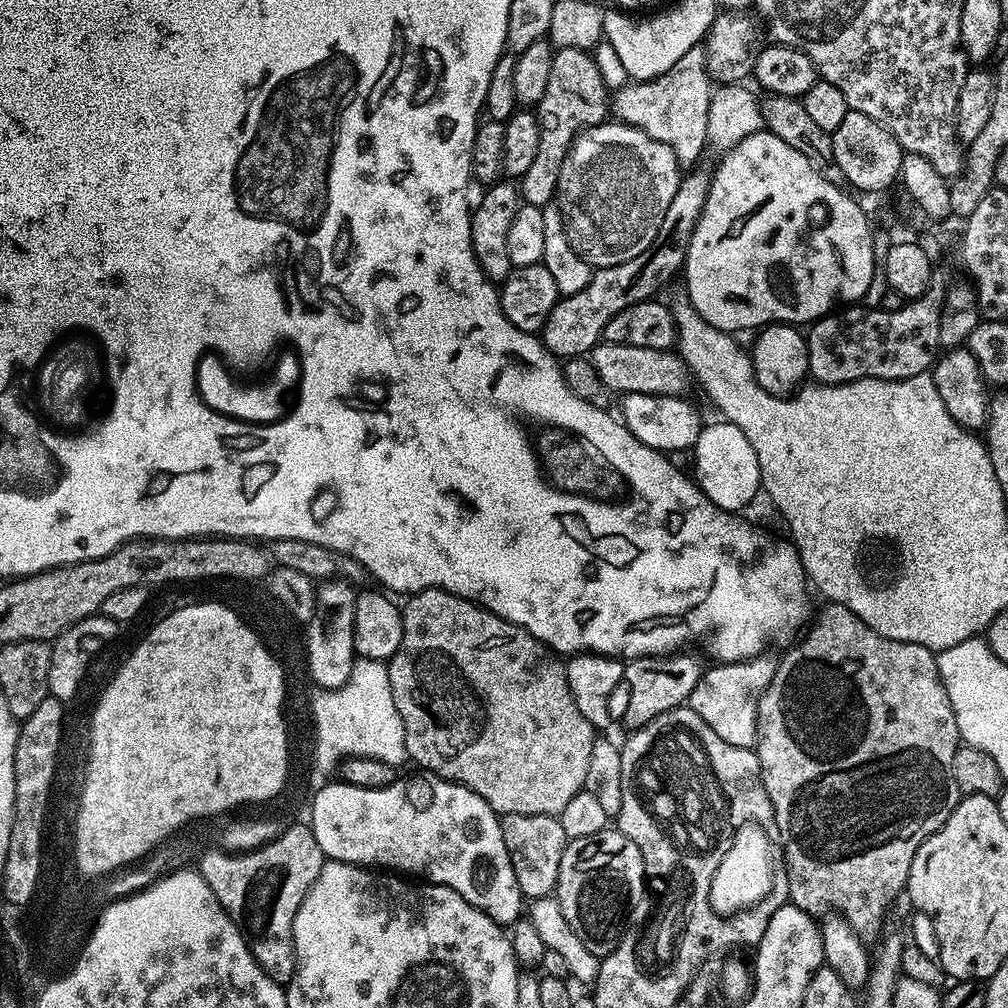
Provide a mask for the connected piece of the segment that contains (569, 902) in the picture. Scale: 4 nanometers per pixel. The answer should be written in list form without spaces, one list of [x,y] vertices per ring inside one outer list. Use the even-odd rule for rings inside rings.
[[[609,826],[598,834],[574,838],[564,847],[562,866],[558,866],[558,882],[554,895],[562,906],[562,914],[566,914],[566,922],[570,922],[570,930],[578,934],[578,938],[586,945],[586,950],[590,950],[590,954],[603,958],[616,949],[629,923],[628,915],[639,906],[644,892],[646,896],[644,859],[638,846],[634,846],[634,842],[630,842],[630,838],[626,838],[626,834],[622,834],[619,827]]]

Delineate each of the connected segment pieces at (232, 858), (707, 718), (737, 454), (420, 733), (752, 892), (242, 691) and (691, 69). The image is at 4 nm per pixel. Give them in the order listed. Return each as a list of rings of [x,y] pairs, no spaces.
[[[307,823],[290,825],[273,841],[243,854],[208,850],[199,857],[198,871],[226,914],[240,927],[252,957],[276,984],[286,986],[296,973],[292,941],[294,918],[302,898],[314,886],[326,857]]]
[[[761,654],[754,657],[753,660],[739,660],[736,664],[717,663],[712,666],[716,668],[705,667],[701,671],[694,690],[688,696],[687,707],[692,708],[694,714],[698,714],[698,718],[702,718],[702,722],[706,722],[706,726],[710,726],[710,730],[714,730],[714,734],[718,734],[718,738],[722,738],[722,742],[730,742],[730,746],[755,749],[758,702],[762,698],[766,686],[770,686],[770,682],[774,678],[776,666],[775,659],[771,660],[768,654]]]
[[[727,422],[720,424],[705,423],[701,427],[694,445],[696,452],[695,483],[724,512],[739,513],[761,491],[760,467],[758,454],[754,454],[754,446],[746,442],[746,434],[738,430],[738,426]]]
[[[427,588],[421,592],[411,593],[407,597],[408,601],[403,601],[402,611],[404,614],[404,625],[402,626],[402,642],[398,646],[398,650],[392,656],[392,659],[387,661],[388,673],[390,674],[390,690],[394,694],[394,706],[398,710],[398,714],[402,718],[402,726],[404,727],[404,741],[406,742],[406,750],[408,751],[408,760],[411,763],[416,763],[417,769],[423,770],[425,773],[433,776],[440,776],[443,780],[449,780],[455,784],[466,786],[470,790],[474,790],[474,794],[478,794],[478,798],[485,800],[495,812],[500,816],[506,814],[542,814],[543,816],[559,817],[562,810],[566,810],[570,798],[574,798],[574,794],[584,791],[584,783],[586,782],[586,769],[590,763],[590,746],[595,742],[597,733],[594,731],[592,724],[586,722],[586,718],[582,718],[581,712],[578,710],[578,705],[574,703],[574,694],[570,694],[570,682],[566,678],[566,664],[557,653],[553,652],[547,644],[543,644],[538,638],[534,638],[522,626],[518,626],[514,622],[504,620],[501,616],[496,616],[486,608],[481,608],[475,604],[473,600],[467,600],[461,596],[455,596],[453,592],[447,592],[441,588]]]
[[[743,824],[726,850],[726,858],[718,862],[714,878],[710,882],[710,902],[712,909],[721,916],[731,916],[733,912],[743,912],[770,894],[770,882],[774,882],[777,865],[772,865],[773,837],[767,836],[764,828],[757,824]]]
[[[203,602],[197,608],[179,612],[172,619],[161,615],[159,621],[144,636],[144,641],[128,656],[128,661],[115,669],[104,692],[90,712],[91,736],[89,738],[88,768],[85,786],[81,791],[79,808],[74,823],[74,865],[81,876],[102,876],[119,873],[137,862],[143,861],[153,850],[169,838],[175,837],[183,824],[200,820],[203,816],[216,816],[228,812],[239,804],[256,804],[268,801],[268,793],[280,788],[280,776],[284,776],[284,732],[280,732],[280,677],[286,672],[276,672],[276,660],[265,655],[260,639],[253,639],[241,622],[219,602],[211,607]]]
[[[703,47],[691,48],[666,74],[653,80],[627,82],[615,89],[610,108],[621,124],[642,130],[652,140],[670,146],[681,169],[697,167],[696,159],[706,152],[706,114],[710,110],[713,85],[708,79]]]

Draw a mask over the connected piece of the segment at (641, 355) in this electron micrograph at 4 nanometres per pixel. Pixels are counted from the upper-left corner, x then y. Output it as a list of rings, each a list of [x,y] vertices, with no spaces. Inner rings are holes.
[[[601,342],[590,353],[592,365],[614,394],[641,392],[655,396],[684,396],[690,373],[686,362],[672,350],[650,350],[646,346],[622,346]]]

